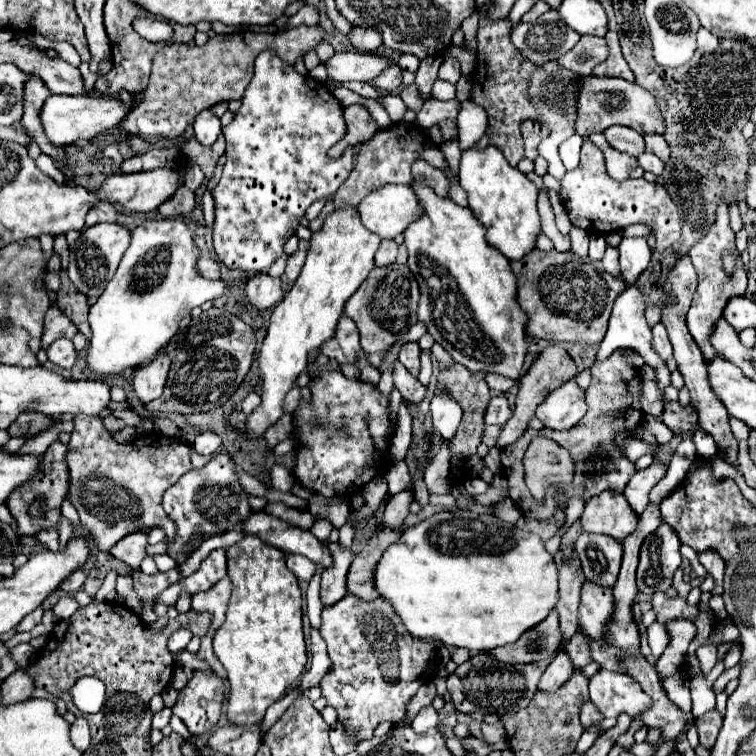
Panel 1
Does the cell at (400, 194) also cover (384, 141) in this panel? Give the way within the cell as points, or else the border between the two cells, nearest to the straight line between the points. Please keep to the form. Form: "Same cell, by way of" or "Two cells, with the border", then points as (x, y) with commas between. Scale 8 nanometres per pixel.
Two cells, with the border (357, 207), (360, 201), (368, 193), (371, 193), (371, 190), (377, 189), (380, 185), (390, 183), (411, 184)

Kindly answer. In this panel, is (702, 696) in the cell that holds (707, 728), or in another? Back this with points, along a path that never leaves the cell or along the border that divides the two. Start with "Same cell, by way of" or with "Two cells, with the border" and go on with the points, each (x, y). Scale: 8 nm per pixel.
Two cells, with the border (695, 719), (698, 719), (698, 717), (702, 717), (704, 713), (708, 713), (708, 711), (712, 711), (712, 709), (716, 708)

